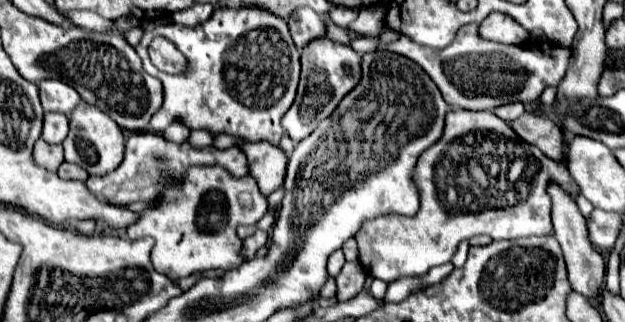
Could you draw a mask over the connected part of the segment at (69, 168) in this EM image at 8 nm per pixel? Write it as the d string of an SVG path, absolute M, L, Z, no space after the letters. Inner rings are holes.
M66 161L58 167L58 175L62 179L76 179L76 181L86 181L86 177L88 177L88 173L82 167L78 167L74 163L66 163Z

